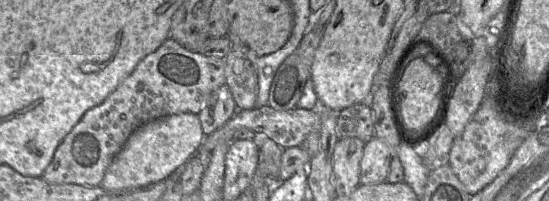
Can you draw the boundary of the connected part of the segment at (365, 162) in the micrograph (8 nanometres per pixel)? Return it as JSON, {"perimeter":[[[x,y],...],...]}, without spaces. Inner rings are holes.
{"perimeter":[[[374,136],[364,147],[360,162],[360,184],[375,185],[387,181],[391,160],[387,144]]]}

